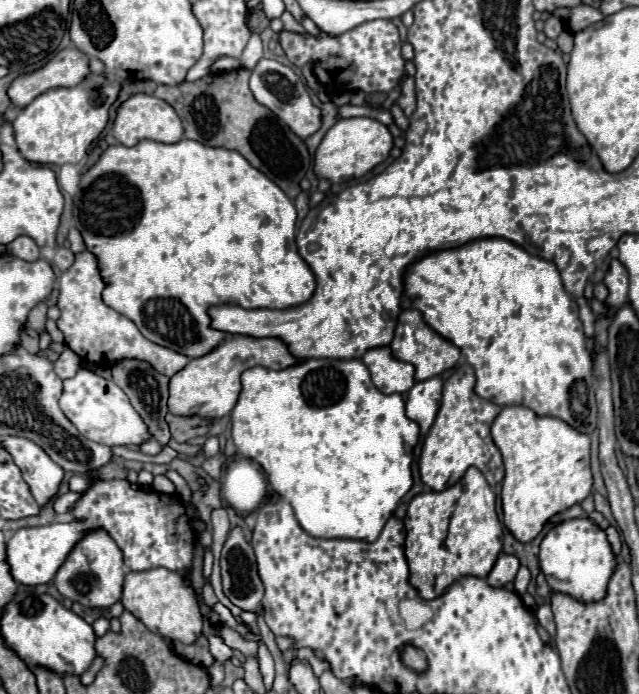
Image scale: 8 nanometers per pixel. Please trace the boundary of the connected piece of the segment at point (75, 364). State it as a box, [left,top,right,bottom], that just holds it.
[54,347,82,379]

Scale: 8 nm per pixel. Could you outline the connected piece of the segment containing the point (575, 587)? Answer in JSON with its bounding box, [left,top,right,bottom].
[540,519,616,603]

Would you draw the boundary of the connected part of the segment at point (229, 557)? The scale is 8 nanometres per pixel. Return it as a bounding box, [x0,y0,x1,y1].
[220,527,264,611]

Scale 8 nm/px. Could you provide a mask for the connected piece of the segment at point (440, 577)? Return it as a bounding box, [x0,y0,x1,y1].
[404,467,502,601]

